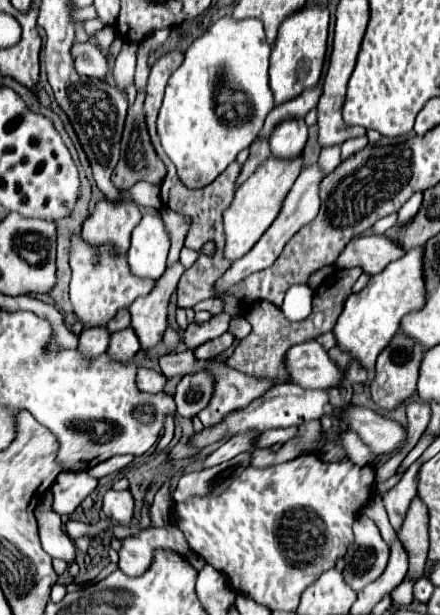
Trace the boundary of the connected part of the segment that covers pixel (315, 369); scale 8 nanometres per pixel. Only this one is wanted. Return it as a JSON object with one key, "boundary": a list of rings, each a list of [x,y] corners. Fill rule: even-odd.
{"boundary":[[[316,341],[294,345],[286,353],[286,369],[292,383],[308,389],[332,389],[344,381],[344,371],[338,369],[328,351]]]}

